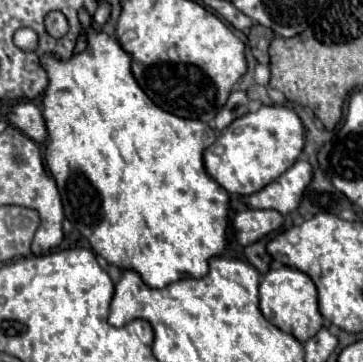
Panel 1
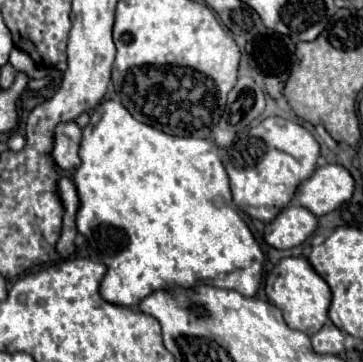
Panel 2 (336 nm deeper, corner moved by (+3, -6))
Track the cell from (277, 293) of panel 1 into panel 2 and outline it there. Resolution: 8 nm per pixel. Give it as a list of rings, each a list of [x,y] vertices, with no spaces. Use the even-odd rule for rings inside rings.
[[[286,257],[282,259],[264,281],[264,291],[270,303],[274,303],[290,329],[304,331],[308,335],[314,335],[320,331],[320,327],[328,321],[328,305],[330,305],[330,287],[328,283],[310,267],[310,263],[304,257]]]

